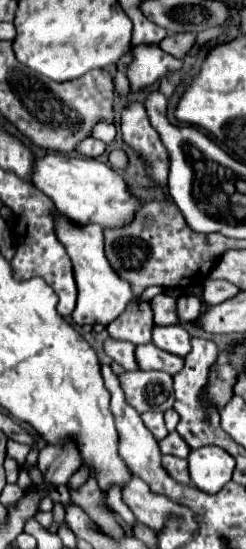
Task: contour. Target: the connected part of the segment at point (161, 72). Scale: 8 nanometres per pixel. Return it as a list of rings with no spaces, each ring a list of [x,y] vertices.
[[[138,44],[132,46],[132,62],[126,68],[126,76],[130,80],[130,90],[140,92],[154,82],[166,78],[170,72],[178,72],[182,68],[182,60],[164,54],[158,44]]]

